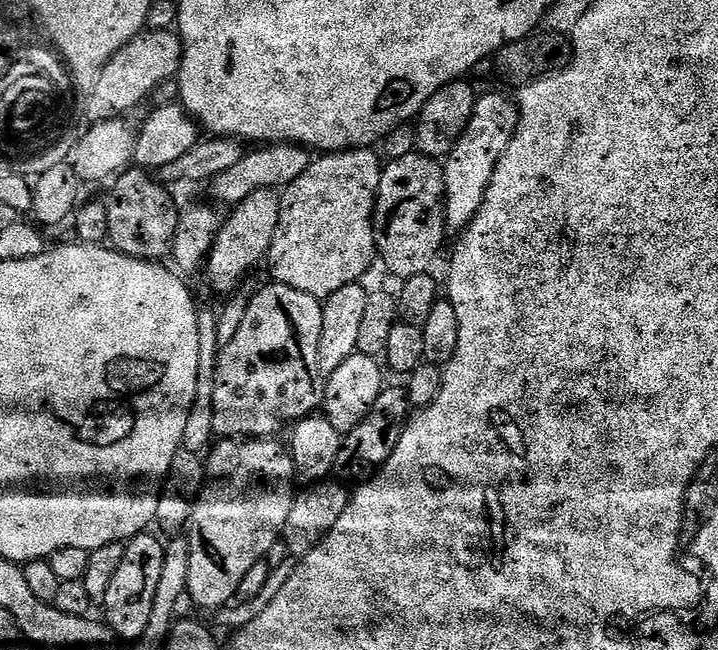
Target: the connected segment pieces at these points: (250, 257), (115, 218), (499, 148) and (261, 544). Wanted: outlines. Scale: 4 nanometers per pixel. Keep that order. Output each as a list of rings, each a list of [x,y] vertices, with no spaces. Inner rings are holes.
[[[256,189],[250,198],[246,198],[233,207],[230,218],[219,227],[211,253],[206,260],[208,276],[216,283],[220,292],[235,293],[240,280],[244,280],[256,267],[265,263],[274,234],[281,217],[281,197],[273,189]]]
[[[128,170],[119,177],[120,182],[113,190],[112,197],[106,200],[108,240],[111,247],[122,254],[139,260],[160,262],[172,255],[180,208],[172,201],[168,193],[171,191],[159,179],[151,180],[148,176],[151,175],[144,170]]]
[[[488,92],[485,96],[483,93],[477,99],[474,106],[474,114],[470,118],[470,122],[466,126],[462,138],[456,143],[454,150],[442,164],[444,170],[444,219],[449,229],[457,228],[457,230],[463,230],[467,228],[468,223],[478,214],[478,210],[486,198],[486,190],[490,186],[490,178],[494,178],[494,170],[498,166],[502,154],[506,154],[506,150],[516,133],[519,121],[519,107],[513,101],[511,104],[502,93]]]
[[[252,438],[247,442],[220,442],[211,449],[210,455],[206,460],[206,472],[210,479],[205,483],[204,488],[200,492],[199,498],[196,500],[196,505],[192,511],[192,518],[190,527],[186,532],[186,539],[188,542],[188,549],[190,550],[190,578],[188,579],[188,595],[189,601],[193,600],[200,608],[213,608],[219,610],[221,608],[229,607],[236,600],[238,594],[238,586],[242,582],[242,578],[255,564],[261,563],[266,556],[270,554],[270,550],[275,544],[281,543],[284,527],[286,526],[286,518],[290,518],[290,506],[294,499],[294,481],[296,478],[296,471],[294,470],[294,462],[291,455],[280,444],[275,444],[277,441],[272,438]]]

